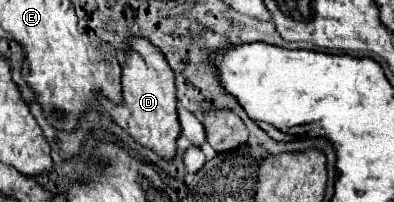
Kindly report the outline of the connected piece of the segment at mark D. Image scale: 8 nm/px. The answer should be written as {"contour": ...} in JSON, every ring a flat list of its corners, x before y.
{"contour":[[129,37,129,45,123,57,125,57,121,59,123,103,117,105,103,95,97,95,97,99,103,111,107,111,117,125,127,129,137,143,153,149,157,155,165,159,173,159,177,149,177,137,181,133,181,127,177,121,177,97,175,97,173,71,165,55,159,53,159,49,145,37]]}

